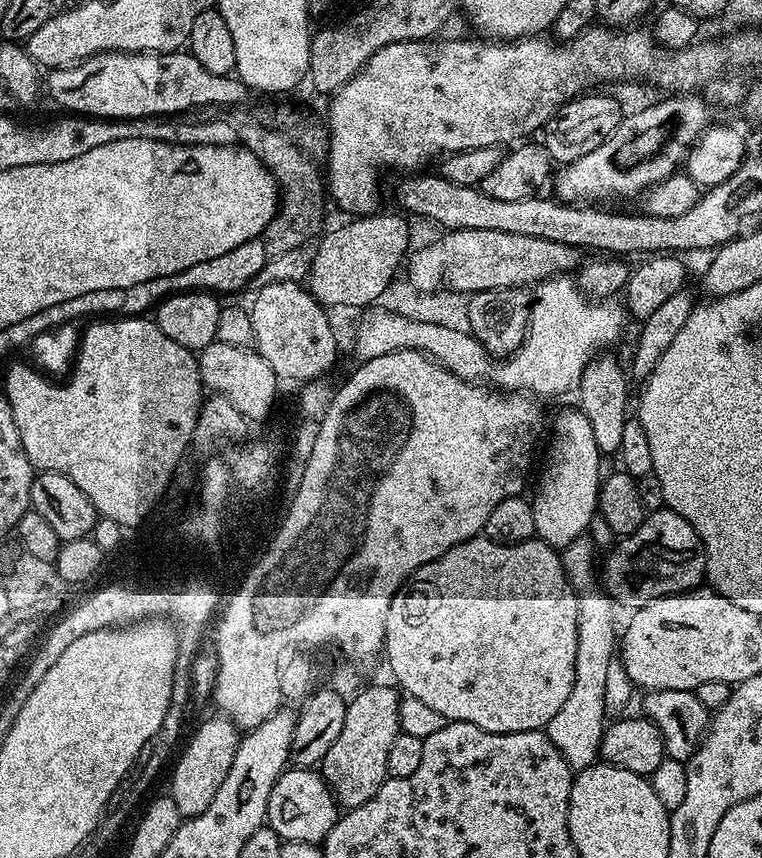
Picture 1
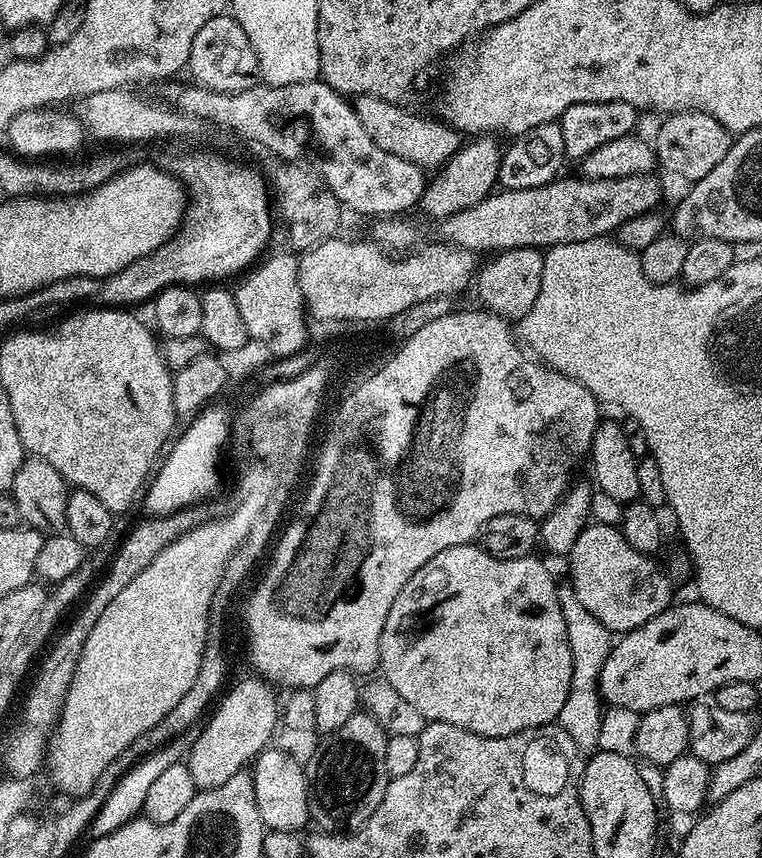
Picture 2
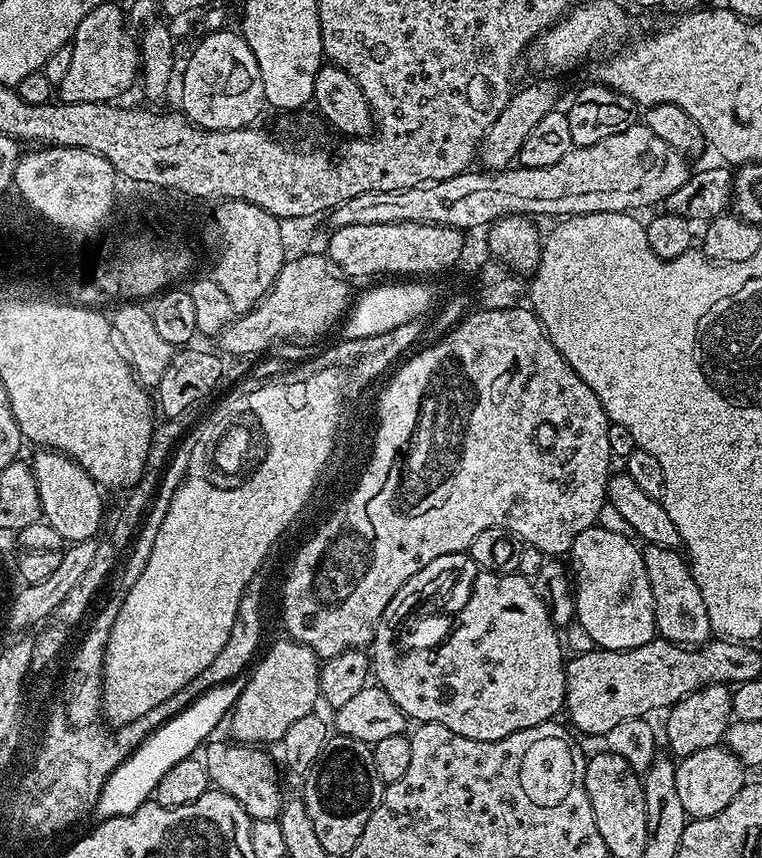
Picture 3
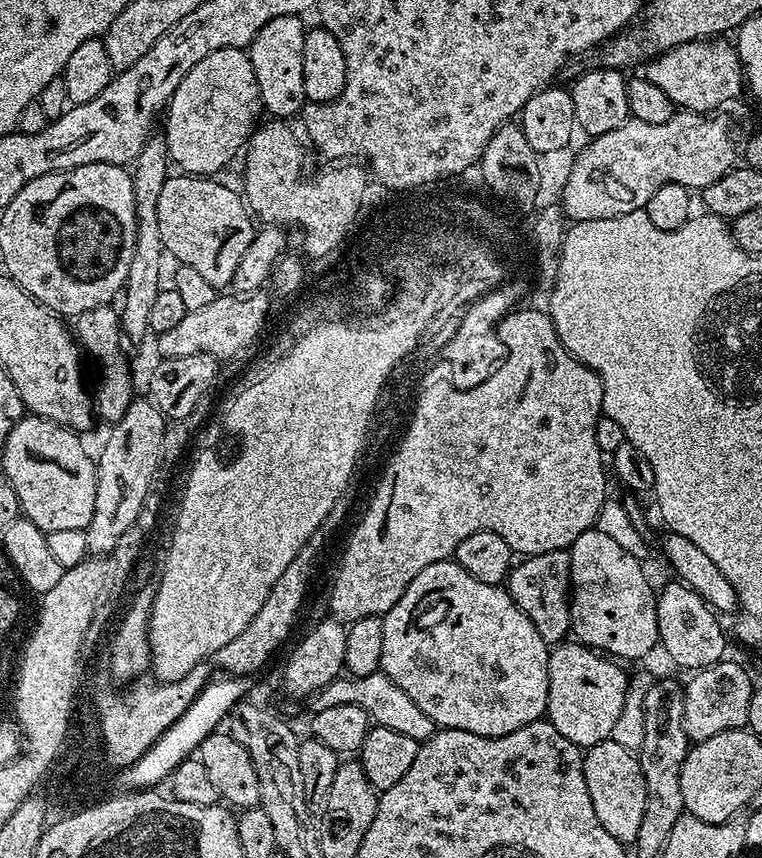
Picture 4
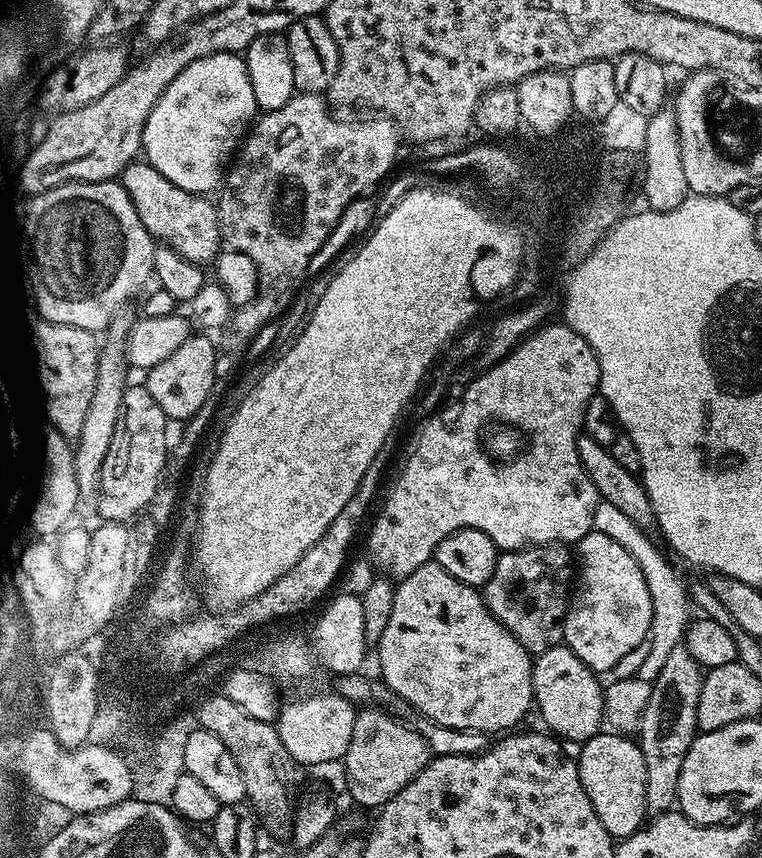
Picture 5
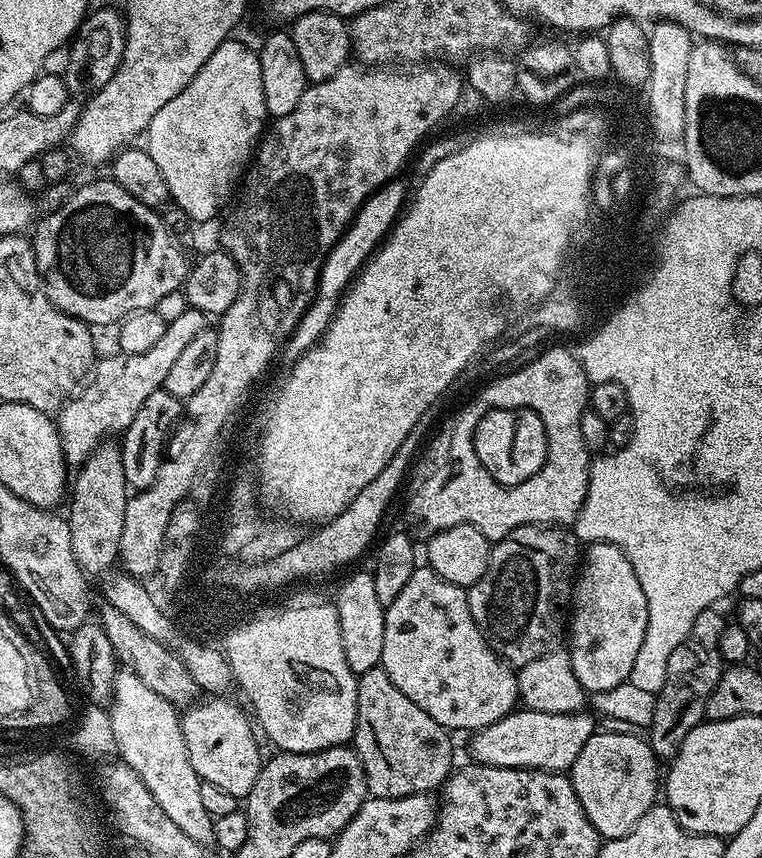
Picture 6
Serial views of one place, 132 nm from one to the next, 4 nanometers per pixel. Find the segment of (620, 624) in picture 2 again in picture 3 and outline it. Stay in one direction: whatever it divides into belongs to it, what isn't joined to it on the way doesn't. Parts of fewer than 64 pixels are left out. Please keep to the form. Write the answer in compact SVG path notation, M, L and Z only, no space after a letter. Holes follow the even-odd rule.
M593 526L582 530L574 538L570 553L574 565L574 591L576 594L575 623L586 630L589 641L597 649L605 652L621 652L638 646L646 646L657 635L654 594L650 594L650 578L646 578L644 554L639 547L635 548L626 537L612 528Z

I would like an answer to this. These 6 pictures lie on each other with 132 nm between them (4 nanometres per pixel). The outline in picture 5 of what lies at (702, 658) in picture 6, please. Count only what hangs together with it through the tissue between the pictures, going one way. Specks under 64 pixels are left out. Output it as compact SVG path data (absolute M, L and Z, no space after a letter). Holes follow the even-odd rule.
M677 646L666 654L666 663L658 670L658 678L651 681L652 693L646 702L638 733L642 758L646 758L646 806L648 812L667 812L676 804L678 774L682 774L682 762L686 762L686 750L690 750L698 735L698 694L702 694L705 669L690 654L690 650Z

